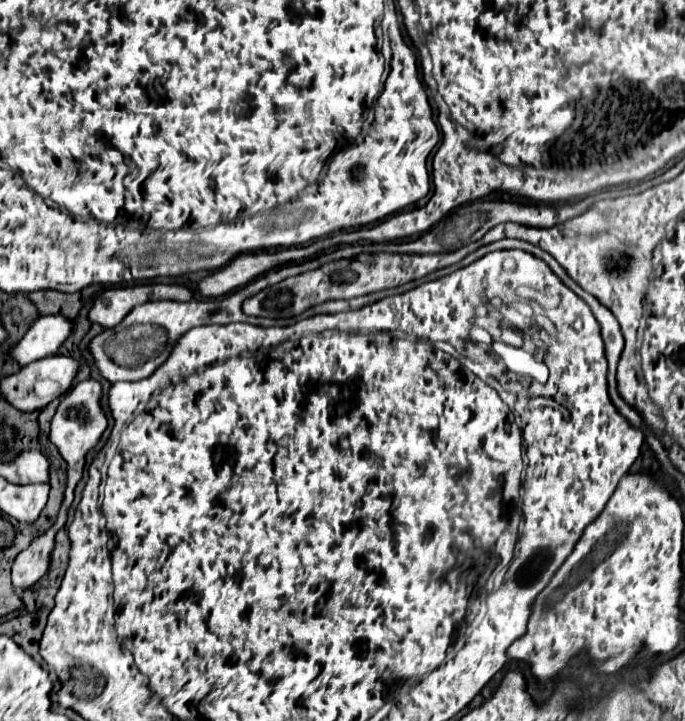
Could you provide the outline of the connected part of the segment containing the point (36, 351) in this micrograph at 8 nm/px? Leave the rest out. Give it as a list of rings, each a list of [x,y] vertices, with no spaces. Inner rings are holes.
[[[48,315],[38,317],[24,337],[10,347],[10,357],[18,365],[28,365],[42,357],[50,357],[58,351],[58,347],[66,341],[72,331],[72,321],[62,315]]]

